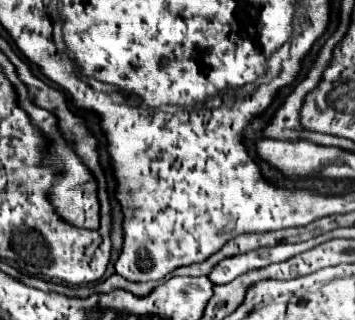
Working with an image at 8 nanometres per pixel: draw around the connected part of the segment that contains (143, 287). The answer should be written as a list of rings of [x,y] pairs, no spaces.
[[[129,282],[127,290],[135,296],[147,296],[155,288],[155,282]]]

